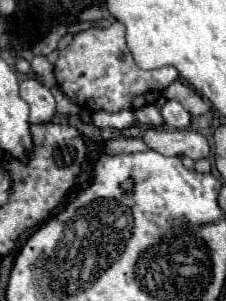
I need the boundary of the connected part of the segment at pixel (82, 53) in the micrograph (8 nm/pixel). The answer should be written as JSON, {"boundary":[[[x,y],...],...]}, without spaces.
{"boundary":[[[114,22],[108,28],[90,28],[80,32],[72,44],[60,52],[54,68],[58,86],[74,104],[104,112],[136,110],[146,104],[154,104],[160,96],[158,88],[168,88],[174,80],[180,78],[178,70],[172,66],[142,70],[126,46],[124,24],[120,22]]]}

